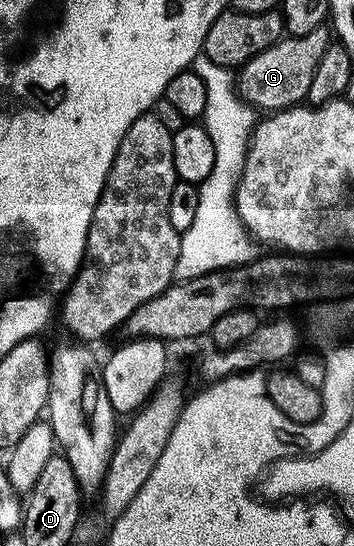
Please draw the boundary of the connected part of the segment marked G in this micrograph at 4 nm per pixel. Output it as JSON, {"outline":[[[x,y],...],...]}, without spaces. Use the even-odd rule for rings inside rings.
{"outline":[[[321,26],[310,30],[310,34],[285,35],[277,44],[254,54],[240,65],[234,85],[241,100],[256,110],[279,110],[299,105],[307,97],[314,70],[329,46],[330,37],[327,31],[329,32],[327,27]]]}

